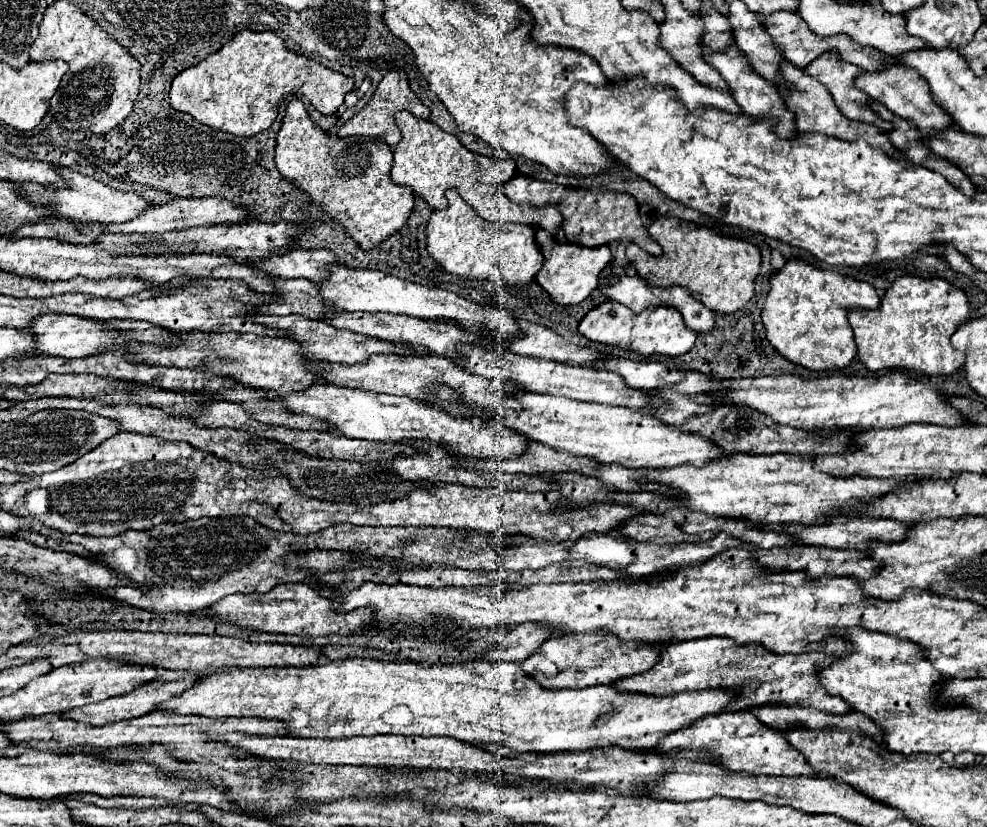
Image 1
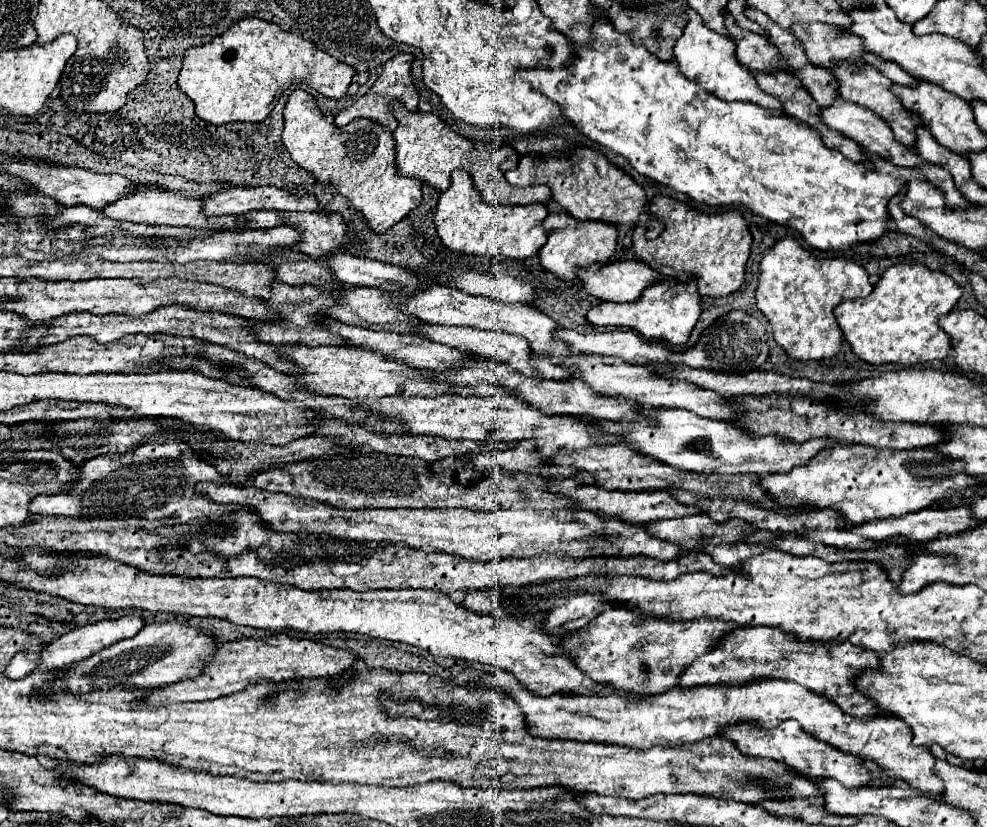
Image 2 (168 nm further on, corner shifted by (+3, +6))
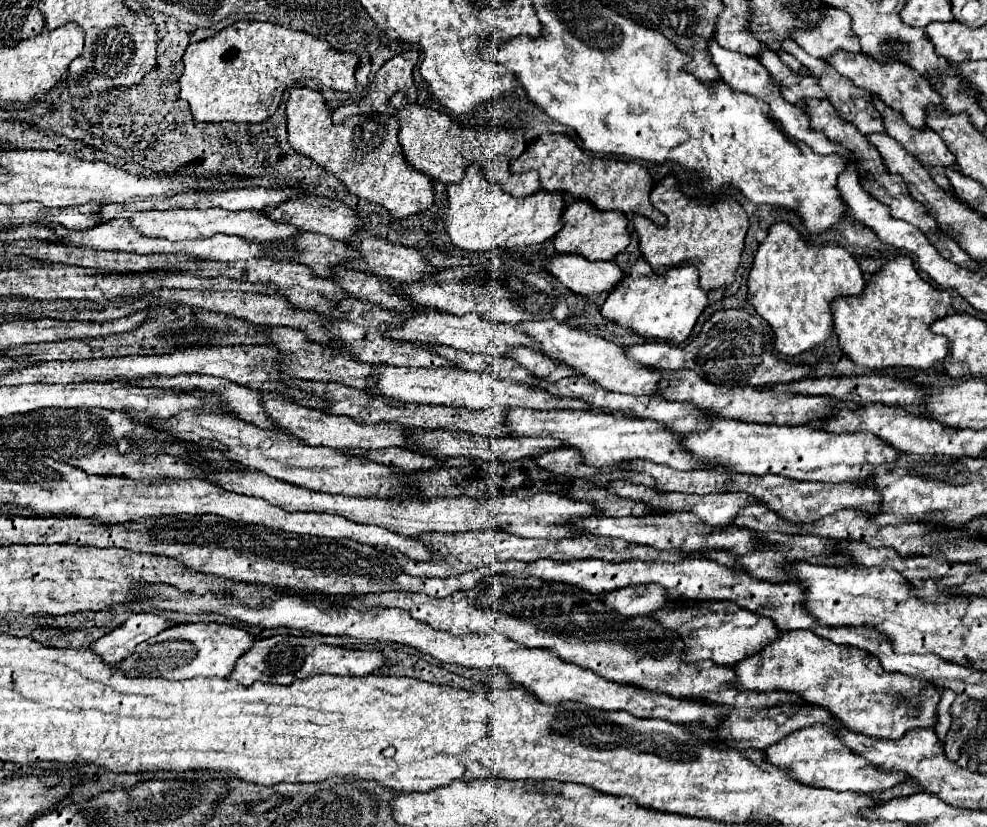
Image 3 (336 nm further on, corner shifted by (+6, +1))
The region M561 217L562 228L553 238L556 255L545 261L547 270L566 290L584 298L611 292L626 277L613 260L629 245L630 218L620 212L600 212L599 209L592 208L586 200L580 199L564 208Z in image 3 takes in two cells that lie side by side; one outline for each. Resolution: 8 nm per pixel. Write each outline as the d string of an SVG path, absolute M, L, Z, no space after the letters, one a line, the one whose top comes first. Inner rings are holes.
M576 200L575 203L564 208L562 228L553 238L555 254L579 255L587 261L614 260L614 257L624 252L629 245L630 218L620 212L600 212L592 208L586 200Z
M558 255L545 261L547 270L560 281L566 290L584 298L611 292L626 277L612 260L587 261L579 255Z

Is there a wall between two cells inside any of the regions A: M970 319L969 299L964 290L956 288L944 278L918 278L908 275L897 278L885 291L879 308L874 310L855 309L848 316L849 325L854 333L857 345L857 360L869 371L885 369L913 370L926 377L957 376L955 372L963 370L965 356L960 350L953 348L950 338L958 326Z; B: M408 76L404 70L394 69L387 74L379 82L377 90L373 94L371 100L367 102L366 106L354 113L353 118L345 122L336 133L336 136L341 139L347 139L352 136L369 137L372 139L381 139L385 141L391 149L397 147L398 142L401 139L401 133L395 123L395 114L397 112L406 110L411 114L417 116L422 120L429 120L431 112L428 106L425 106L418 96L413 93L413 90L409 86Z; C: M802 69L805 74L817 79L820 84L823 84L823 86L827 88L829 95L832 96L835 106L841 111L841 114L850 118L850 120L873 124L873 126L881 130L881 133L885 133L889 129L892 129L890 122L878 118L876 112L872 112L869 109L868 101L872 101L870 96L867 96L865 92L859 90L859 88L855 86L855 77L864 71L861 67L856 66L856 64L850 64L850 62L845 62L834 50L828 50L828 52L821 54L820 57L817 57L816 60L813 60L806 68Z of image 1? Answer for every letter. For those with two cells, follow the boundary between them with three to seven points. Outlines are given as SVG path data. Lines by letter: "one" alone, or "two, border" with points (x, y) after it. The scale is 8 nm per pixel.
A: one
B: one
C: one

